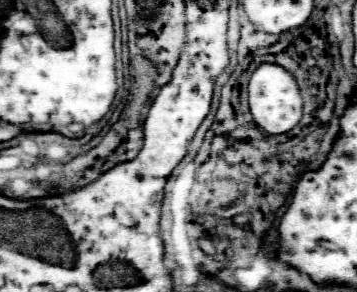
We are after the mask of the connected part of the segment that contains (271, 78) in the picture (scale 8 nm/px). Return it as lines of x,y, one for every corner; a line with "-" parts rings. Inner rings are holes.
265,63
252,74
251,81
248,84
248,103
255,123
267,133
275,133
275,135
287,133
301,119
303,101
301,101
300,89
295,83
295,79
279,65

